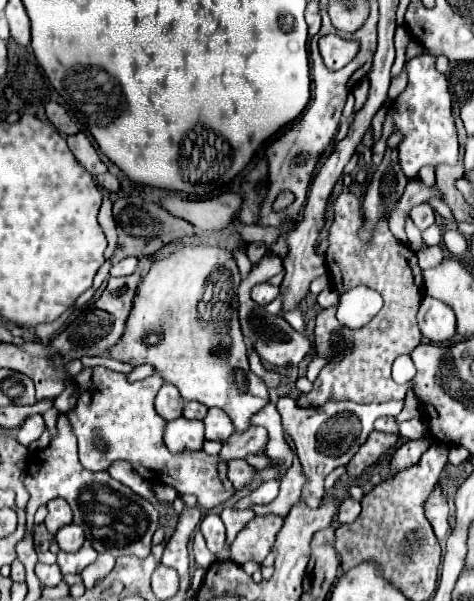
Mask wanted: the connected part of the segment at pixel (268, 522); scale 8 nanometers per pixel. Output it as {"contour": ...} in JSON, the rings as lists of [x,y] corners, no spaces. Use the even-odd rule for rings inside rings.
{"contour":[[[277,514],[255,516],[231,542],[231,560],[239,566],[249,560],[263,562],[271,552],[271,544],[275,542],[275,536],[281,526],[283,518]]]}

